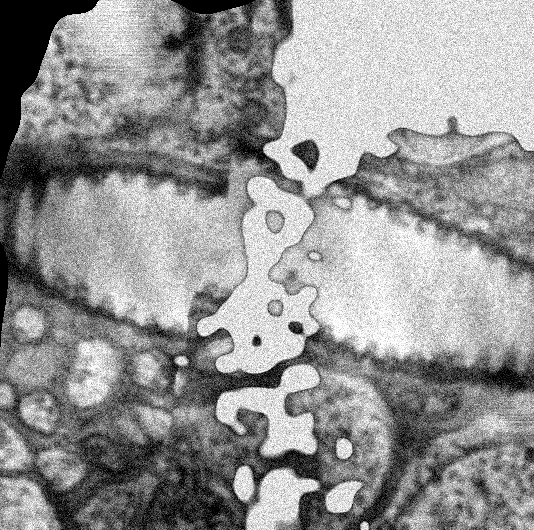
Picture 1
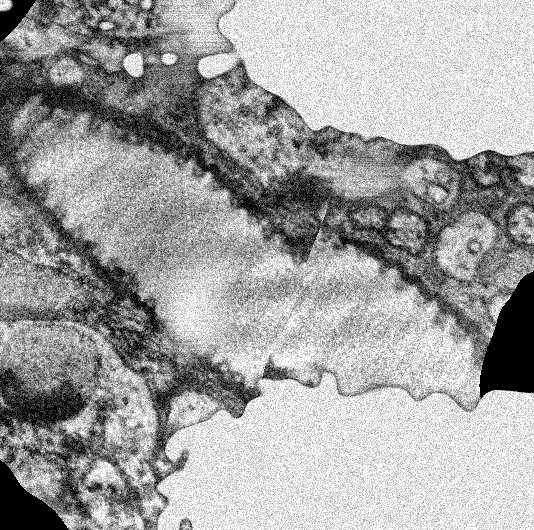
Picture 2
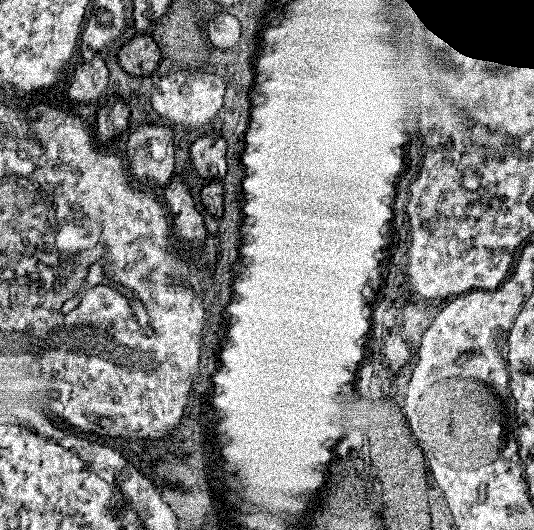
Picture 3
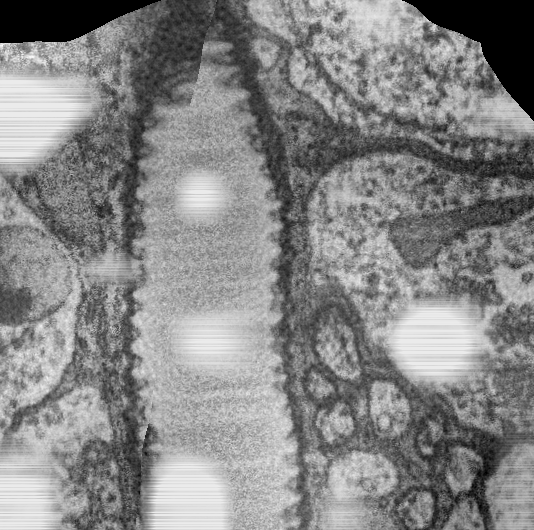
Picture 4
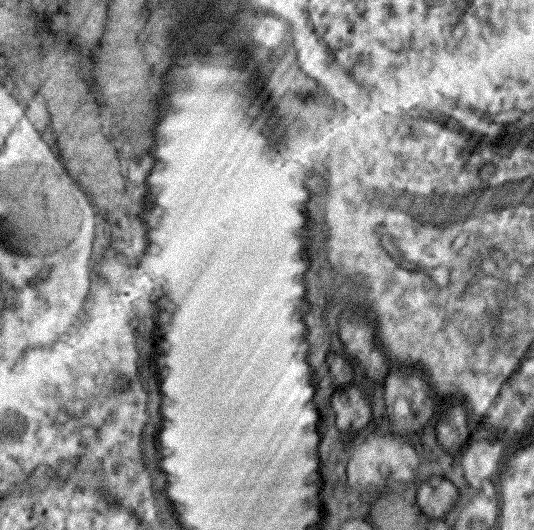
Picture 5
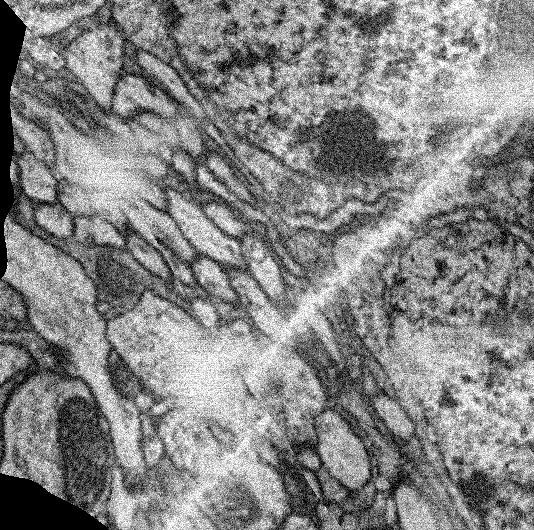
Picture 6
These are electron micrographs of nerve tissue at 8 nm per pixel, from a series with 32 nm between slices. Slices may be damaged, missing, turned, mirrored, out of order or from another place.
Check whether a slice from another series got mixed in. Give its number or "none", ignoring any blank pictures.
6

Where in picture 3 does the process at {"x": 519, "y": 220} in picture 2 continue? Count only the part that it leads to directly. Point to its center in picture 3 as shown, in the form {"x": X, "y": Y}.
{"x": 138, "y": 56}

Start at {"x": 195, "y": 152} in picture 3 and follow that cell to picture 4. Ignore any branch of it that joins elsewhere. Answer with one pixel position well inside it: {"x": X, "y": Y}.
{"x": 335, "y": 420}

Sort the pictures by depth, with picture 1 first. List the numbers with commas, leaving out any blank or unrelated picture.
1, 4, 2, 5, 3

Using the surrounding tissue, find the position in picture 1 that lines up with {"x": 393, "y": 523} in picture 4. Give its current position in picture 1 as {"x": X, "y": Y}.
{"x": 33, "y": 384}

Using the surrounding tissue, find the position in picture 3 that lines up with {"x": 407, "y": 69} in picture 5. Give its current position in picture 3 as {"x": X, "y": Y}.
{"x": 70, "y": 496}

